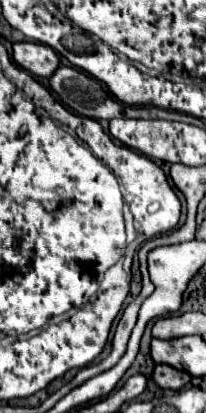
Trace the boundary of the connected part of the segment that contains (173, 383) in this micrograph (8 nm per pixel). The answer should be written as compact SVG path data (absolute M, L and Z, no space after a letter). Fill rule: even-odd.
M156 364L154 374L152 374L152 380L154 380L160 388L180 390L180 388L184 388L184 386L190 382L190 374L178 370L178 368L166 366L166 364Z

